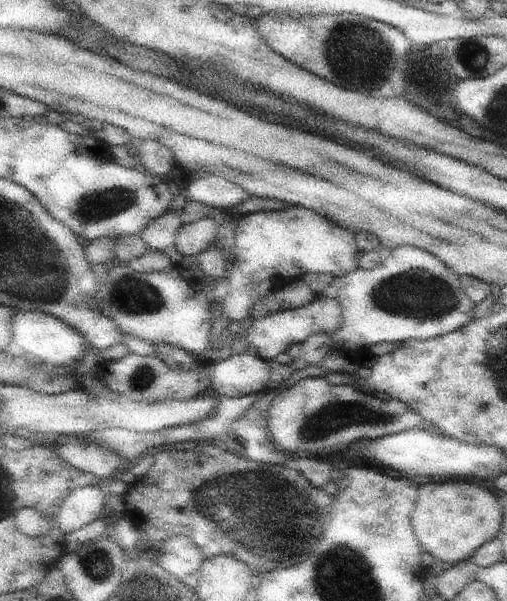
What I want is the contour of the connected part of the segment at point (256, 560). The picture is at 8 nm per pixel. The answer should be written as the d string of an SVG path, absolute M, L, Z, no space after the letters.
M212 442L193 444L187 448L183 446L181 450L161 448L154 455L155 464L145 475L135 478L135 482L129 482L131 492L127 492L124 500L125 516L135 522L151 542L185 535L202 548L206 559L215 555L231 555L247 563L253 574L262 575L267 571L299 564L328 530L334 497L323 488L311 484L293 463L254 461L247 455L235 456Z

